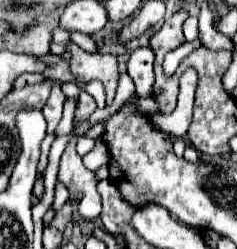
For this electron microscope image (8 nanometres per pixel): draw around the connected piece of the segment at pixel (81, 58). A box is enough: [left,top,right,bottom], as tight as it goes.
[69,45,118,106]

